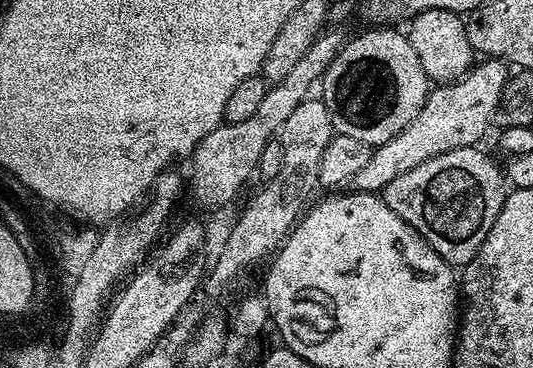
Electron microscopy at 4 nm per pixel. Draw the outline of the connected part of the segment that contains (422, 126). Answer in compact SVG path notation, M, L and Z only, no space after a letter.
M480 60L458 81L436 84L428 92L421 111L417 111L417 119L413 119L413 123L393 139L372 148L369 163L357 171L354 188L361 193L379 193L393 183L397 175L413 171L413 167L425 163L425 159L433 159L445 151L478 146L479 140L487 133L487 125L489 129L492 124L501 91L509 76L509 69L499 61L502 60Z

